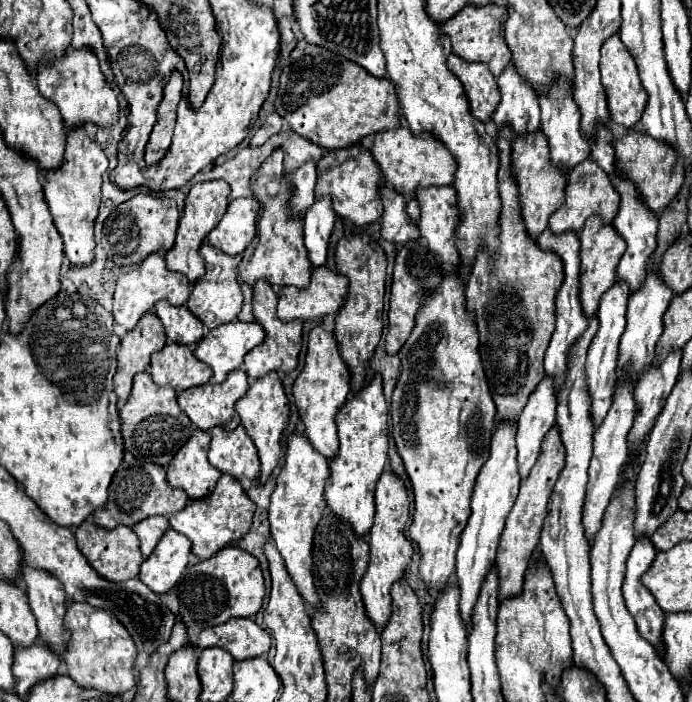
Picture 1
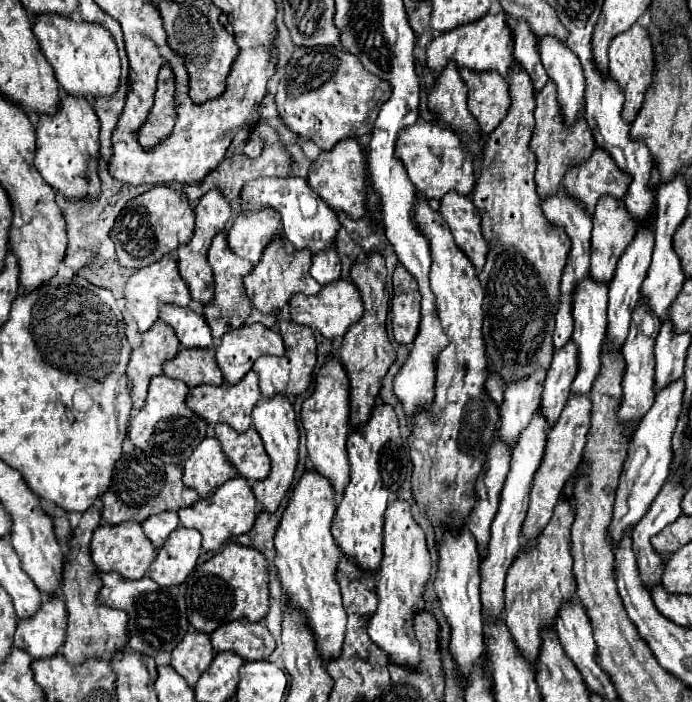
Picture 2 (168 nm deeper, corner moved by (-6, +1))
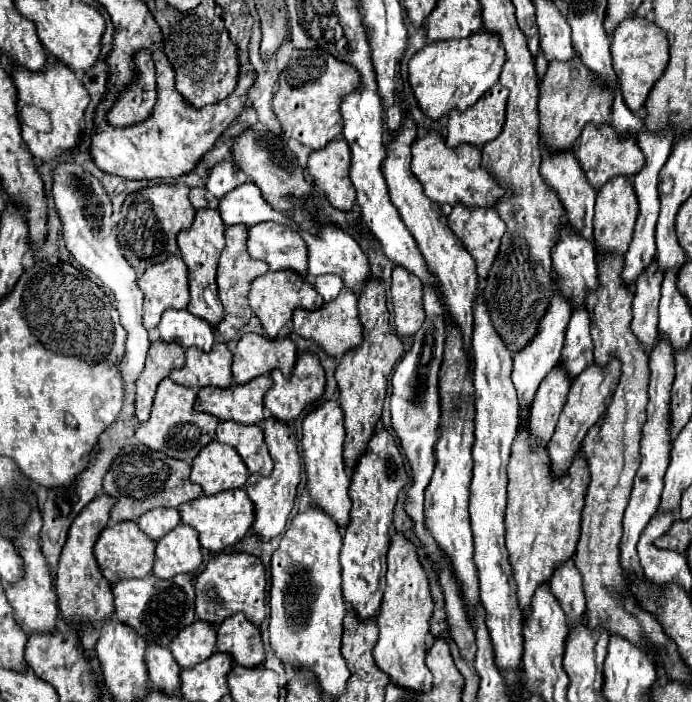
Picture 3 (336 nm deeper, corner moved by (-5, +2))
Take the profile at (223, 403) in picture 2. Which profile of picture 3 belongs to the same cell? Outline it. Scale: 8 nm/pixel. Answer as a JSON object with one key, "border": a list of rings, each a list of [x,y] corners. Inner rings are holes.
{"border":[[[257,376],[255,380],[239,386],[201,388],[195,400],[197,412],[213,414],[219,420],[233,420],[239,424],[261,424],[263,422],[263,396],[271,386],[271,378]]]}

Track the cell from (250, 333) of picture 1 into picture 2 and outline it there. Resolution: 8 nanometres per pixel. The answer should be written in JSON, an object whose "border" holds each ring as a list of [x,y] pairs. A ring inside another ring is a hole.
{"border":[[[254,323],[254,325],[244,325],[232,333],[226,333],[222,337],[222,343],[216,347],[216,359],[218,359],[218,367],[226,379],[226,383],[234,385],[236,381],[240,381],[250,369],[252,365],[256,363],[258,357],[262,355],[284,355],[284,343],[282,343],[282,337],[278,331],[274,329],[268,329],[260,323]]]}

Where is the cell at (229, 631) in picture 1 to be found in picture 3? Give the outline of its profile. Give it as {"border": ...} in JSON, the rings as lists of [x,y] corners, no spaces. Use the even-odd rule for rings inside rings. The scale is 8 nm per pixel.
{"border":[[[233,614],[221,622],[221,626],[217,628],[217,650],[229,652],[233,656],[235,664],[239,664],[239,666],[259,666],[265,660],[261,630],[259,630],[259,626],[251,624],[243,614]]]}

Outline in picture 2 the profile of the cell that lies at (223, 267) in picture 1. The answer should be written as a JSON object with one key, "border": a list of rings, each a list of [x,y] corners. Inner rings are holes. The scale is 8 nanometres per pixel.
{"border":[[[218,233],[212,241],[212,247],[210,247],[210,253],[208,253],[208,259],[210,259],[210,267],[214,269],[214,283],[216,283],[216,293],[214,293],[214,301],[208,303],[204,307],[204,317],[206,317],[206,323],[208,327],[212,329],[212,337],[214,339],[220,339],[222,335],[242,327],[246,323],[246,319],[250,317],[250,311],[252,311],[252,303],[248,301],[248,295],[244,291],[244,283],[242,283],[242,277],[252,273],[254,265],[250,261],[244,261],[240,259],[230,247],[228,247],[228,239],[226,239],[226,233]]]}

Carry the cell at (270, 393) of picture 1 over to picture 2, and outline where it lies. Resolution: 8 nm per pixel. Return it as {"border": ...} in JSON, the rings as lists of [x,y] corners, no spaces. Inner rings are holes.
{"border":[[[272,397],[272,401],[262,399],[256,405],[256,409],[252,411],[252,421],[254,421],[254,427],[260,433],[264,445],[266,445],[266,453],[270,455],[270,461],[272,461],[270,475],[262,481],[252,483],[252,491],[254,491],[262,511],[276,513],[280,503],[284,501],[286,493],[290,491],[290,487],[294,483],[294,471],[298,465],[300,433],[298,433],[298,425],[296,425],[296,413],[294,413],[294,407],[290,405],[290,401],[286,397]]]}

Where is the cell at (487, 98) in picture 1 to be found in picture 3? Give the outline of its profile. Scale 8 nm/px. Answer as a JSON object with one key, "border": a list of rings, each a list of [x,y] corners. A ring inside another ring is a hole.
{"border":[[[495,84],[489,88],[479,102],[467,110],[449,110],[447,116],[447,144],[451,148],[467,142],[473,146],[483,146],[485,142],[499,136],[505,122],[507,88]]]}

